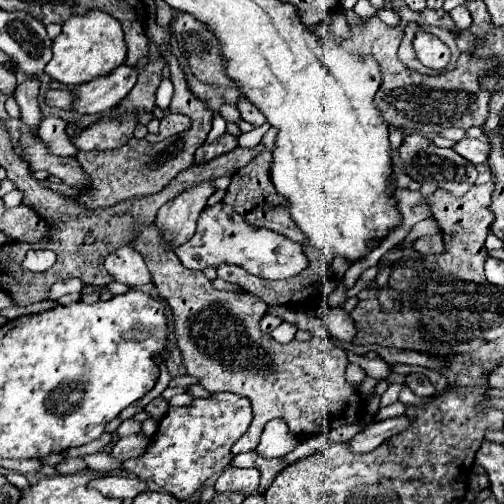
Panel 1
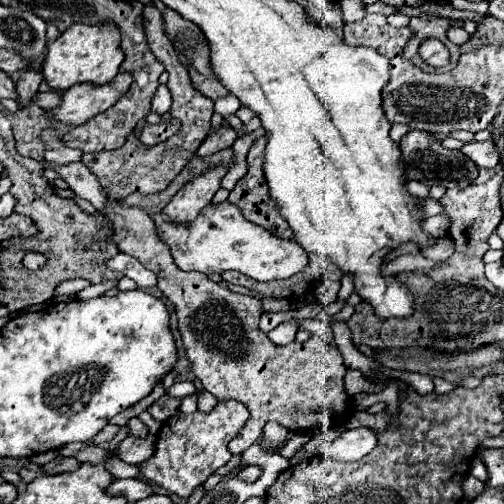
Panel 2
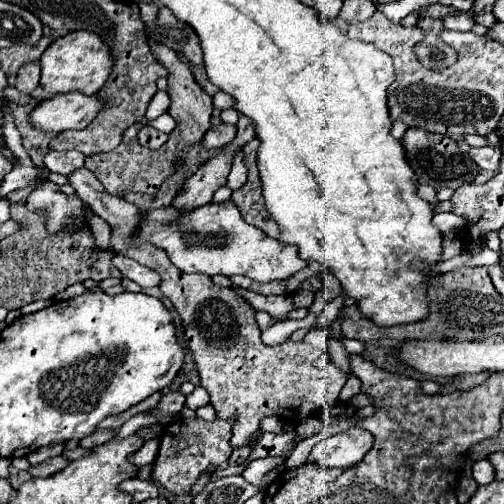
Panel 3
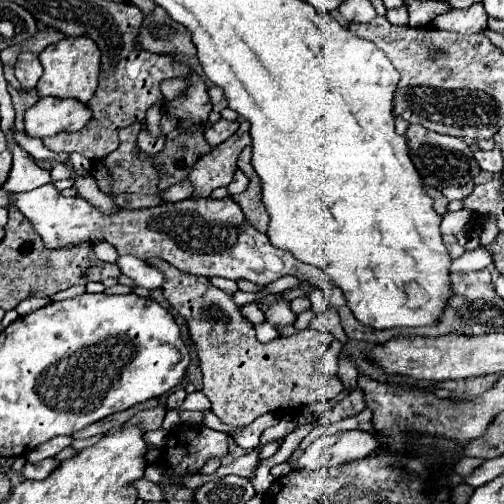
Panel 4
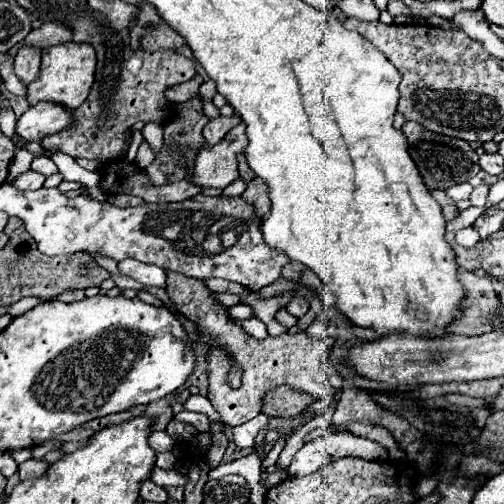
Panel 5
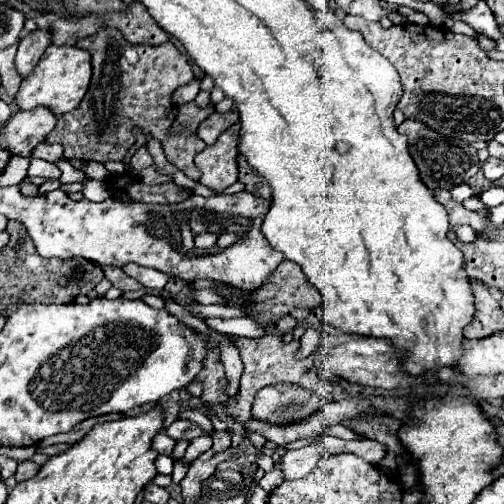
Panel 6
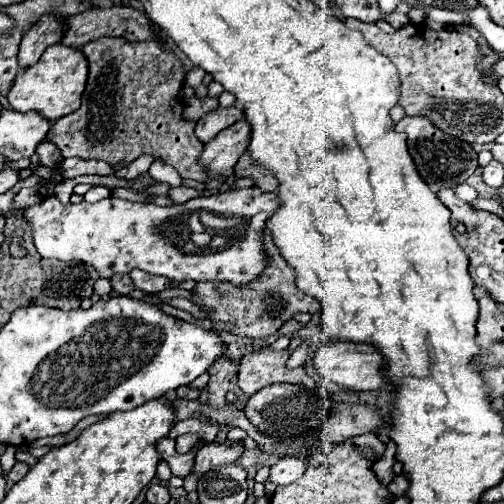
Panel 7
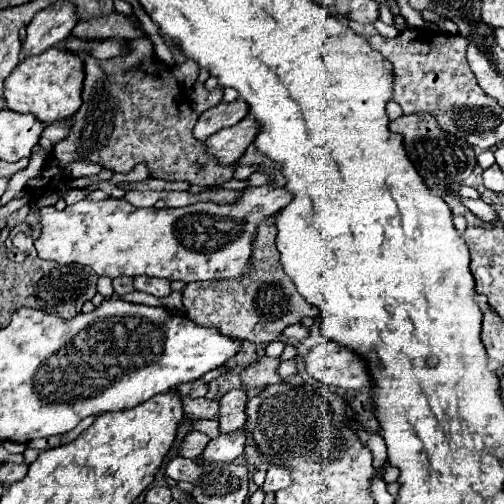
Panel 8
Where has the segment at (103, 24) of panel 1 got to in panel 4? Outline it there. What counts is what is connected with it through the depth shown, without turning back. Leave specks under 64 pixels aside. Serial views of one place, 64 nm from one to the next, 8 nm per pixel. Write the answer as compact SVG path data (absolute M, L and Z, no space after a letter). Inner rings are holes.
M88 36L64 38L48 46L40 54L40 62L44 66L44 76L36 84L38 98L44 98L44 96L74 98L80 102L88 102L92 98L92 92L96 90L98 76L100 76L100 50L94 40L90 40Z

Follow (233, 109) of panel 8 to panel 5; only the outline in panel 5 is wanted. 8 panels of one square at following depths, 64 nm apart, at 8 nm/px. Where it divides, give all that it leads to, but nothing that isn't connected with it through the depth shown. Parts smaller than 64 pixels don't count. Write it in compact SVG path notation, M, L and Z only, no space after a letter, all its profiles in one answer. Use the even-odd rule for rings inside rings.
M236 114L230 116L230 118L226 118L226 116L216 116L216 118L212 118L212 120L202 128L202 136L206 138L206 144L208 144L208 146L218 144L238 122L240 122L240 118L238 118Z

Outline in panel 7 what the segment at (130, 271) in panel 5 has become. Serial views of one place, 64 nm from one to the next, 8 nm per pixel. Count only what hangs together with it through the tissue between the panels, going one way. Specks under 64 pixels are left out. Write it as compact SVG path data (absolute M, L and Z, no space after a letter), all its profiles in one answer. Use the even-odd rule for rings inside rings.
M132 270L130 278L132 278L134 286L138 290L146 292L146 294L158 294L158 292L162 292L162 290L166 290L166 288L172 286L170 280L166 280L162 276L152 276L152 274L142 272L142 270Z

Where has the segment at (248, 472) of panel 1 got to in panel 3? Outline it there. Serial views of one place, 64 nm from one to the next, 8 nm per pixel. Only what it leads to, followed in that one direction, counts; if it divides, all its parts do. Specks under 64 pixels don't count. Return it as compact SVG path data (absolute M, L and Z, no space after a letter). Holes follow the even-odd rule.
M268 456L268 458L264 458L264 460L254 460L254 462L248 464L248 468L244 470L242 476L244 476L250 484L254 484L254 486L258 486L258 488L266 488L266 486L268 486L266 474L268 474L272 468L284 464L286 458L288 458L288 456Z

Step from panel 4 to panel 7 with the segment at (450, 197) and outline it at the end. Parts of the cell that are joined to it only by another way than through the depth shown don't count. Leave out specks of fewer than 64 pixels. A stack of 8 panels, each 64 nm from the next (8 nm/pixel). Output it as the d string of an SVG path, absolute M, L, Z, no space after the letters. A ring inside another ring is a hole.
M466 183L455 186L453 190L460 200L467 203L470 203L472 200L478 197L477 191Z

